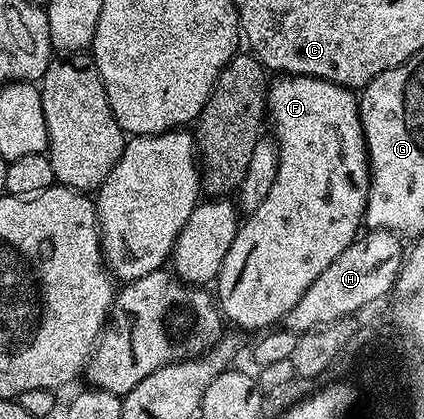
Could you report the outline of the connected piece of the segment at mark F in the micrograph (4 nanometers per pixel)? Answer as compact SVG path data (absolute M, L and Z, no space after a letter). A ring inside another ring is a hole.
M279 75L270 82L267 91L267 107L269 129L275 132L273 140L279 146L277 175L273 179L273 187L269 190L269 195L265 195L265 203L261 203L257 211L250 213L235 232L235 238L225 255L223 266L219 268L217 278L217 286L219 285L217 304L220 313L230 324L232 321L239 329L259 329L258 331L267 331L278 326L286 318L287 313L293 311L293 307L297 307L297 299L301 299L301 295L305 295L305 291L313 287L313 279L317 279L317 275L321 275L321 271L325 271L325 267L329 267L329 263L333 263L333 259L337 259L337 255L341 255L341 251L345 251L345 247L352 245L360 236L361 226L364 224L363 213L367 209L367 196L371 186L371 160L367 157L367 144L361 127L359 97L347 86L316 77Z

